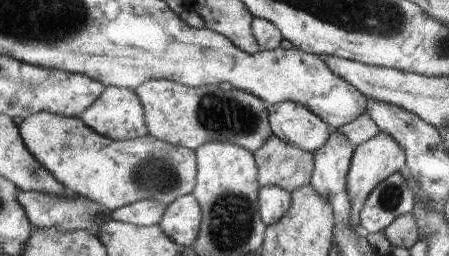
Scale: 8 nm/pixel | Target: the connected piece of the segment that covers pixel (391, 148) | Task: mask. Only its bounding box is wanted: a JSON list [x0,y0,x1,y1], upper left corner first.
[346,132,405,234]

